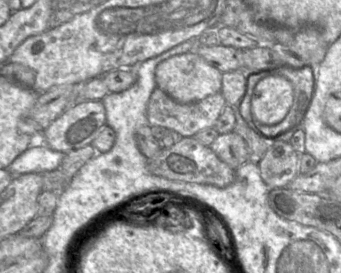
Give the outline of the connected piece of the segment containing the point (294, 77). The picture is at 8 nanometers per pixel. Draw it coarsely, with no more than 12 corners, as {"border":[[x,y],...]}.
{"border":[[310,66],[278,68],[269,75],[285,77],[294,100],[286,116],[274,125],[257,127],[265,137],[289,130],[314,90]]}

